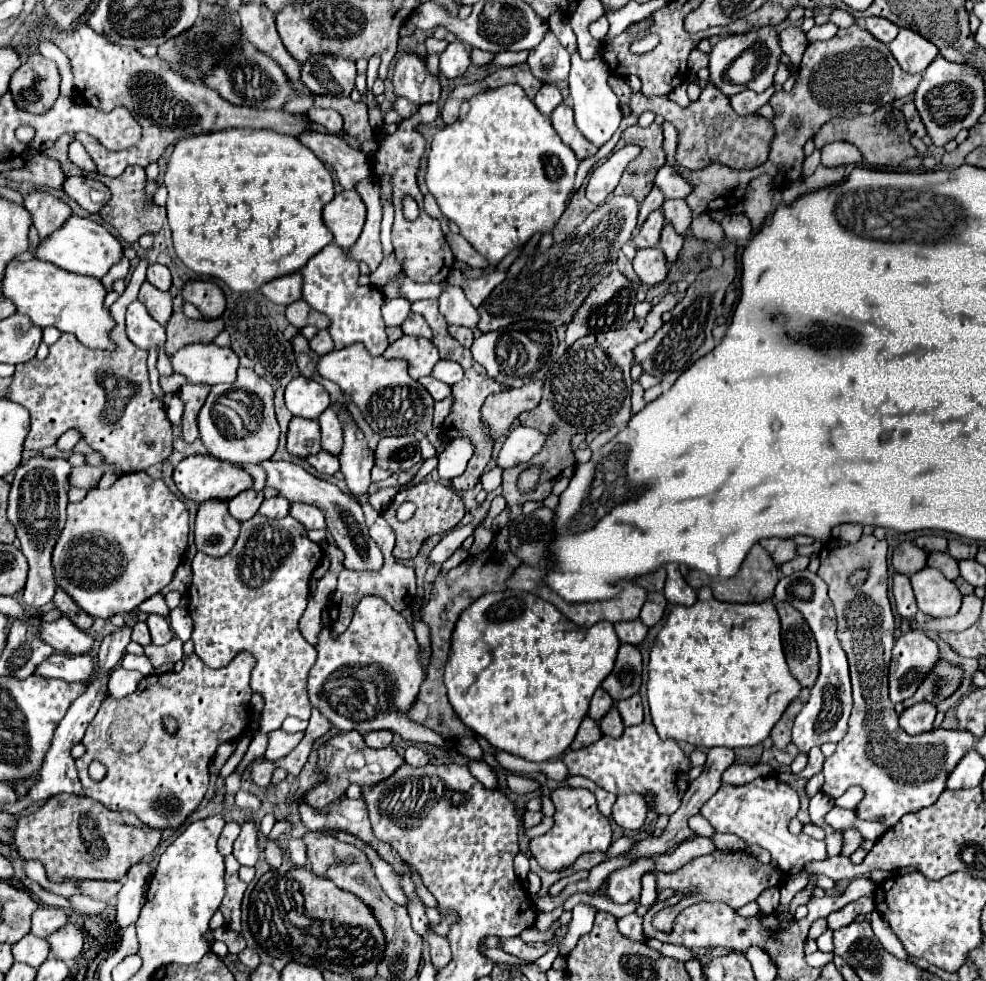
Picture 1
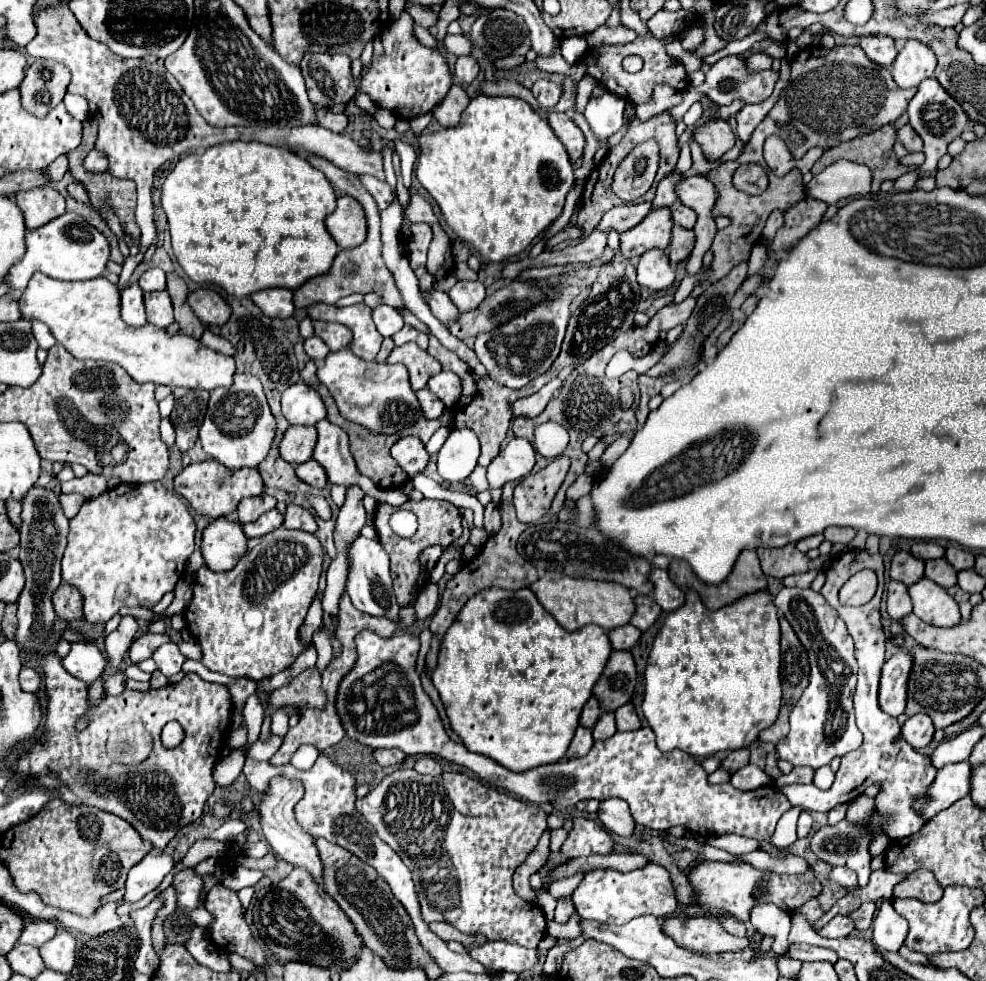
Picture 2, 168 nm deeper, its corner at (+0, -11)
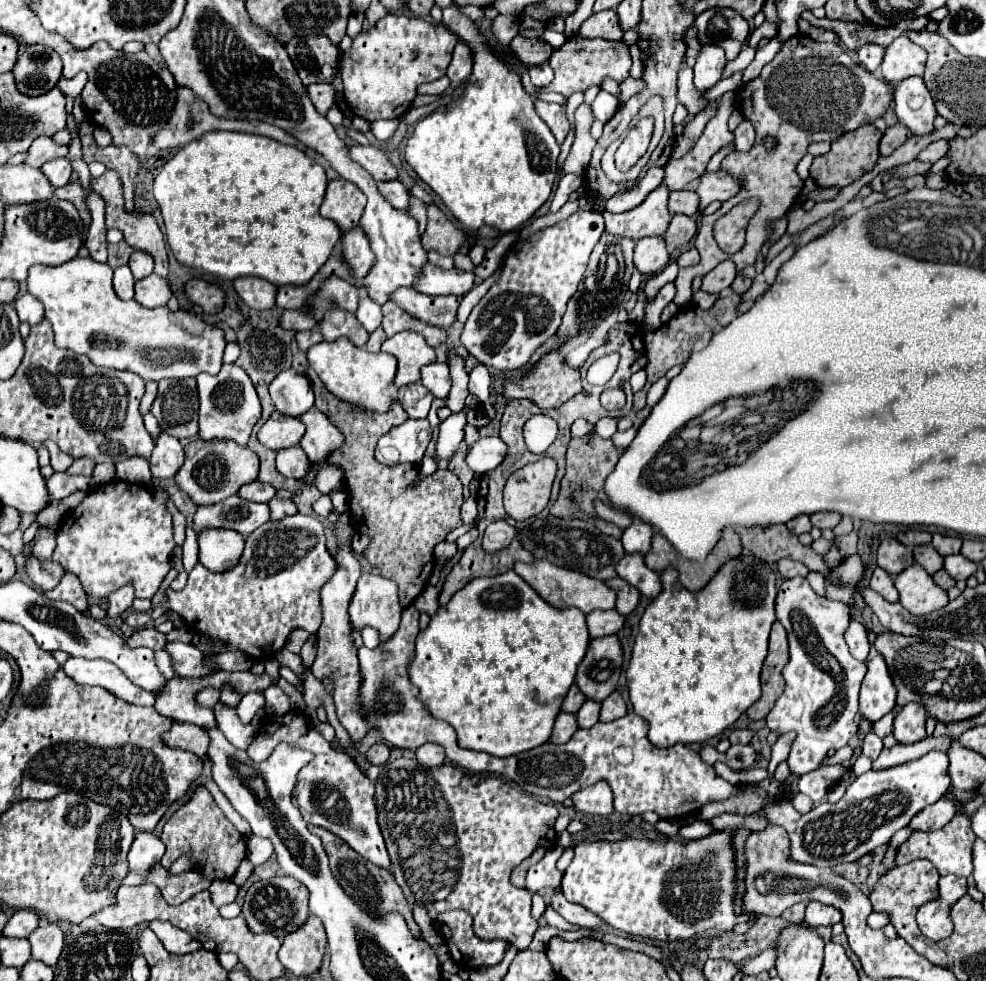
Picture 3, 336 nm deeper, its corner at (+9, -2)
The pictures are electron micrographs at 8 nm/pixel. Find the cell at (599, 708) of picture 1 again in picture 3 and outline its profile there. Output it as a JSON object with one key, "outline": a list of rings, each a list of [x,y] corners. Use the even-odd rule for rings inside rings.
{"outline":[[[572,685],[570,691],[568,691],[568,695],[566,695],[566,699],[564,699],[564,703],[562,703],[562,711],[576,713],[584,705],[584,701],[586,701],[584,693],[576,685]]]}

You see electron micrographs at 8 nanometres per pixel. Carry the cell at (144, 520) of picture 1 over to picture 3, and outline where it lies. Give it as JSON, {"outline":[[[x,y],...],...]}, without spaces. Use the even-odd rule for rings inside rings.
{"outline":[[[114,479],[90,491],[82,499],[82,503],[74,509],[70,519],[64,521],[64,525],[58,529],[56,551],[52,561],[60,563],[66,571],[78,575],[86,595],[96,603],[106,599],[112,591],[128,583],[134,587],[136,597],[150,599],[158,591],[166,573],[170,571],[170,555],[172,555],[172,549],[176,547],[172,513],[166,505],[168,501],[170,501],[170,495],[162,487],[152,489],[152,487],[144,487],[136,483],[126,483],[120,479]]]}

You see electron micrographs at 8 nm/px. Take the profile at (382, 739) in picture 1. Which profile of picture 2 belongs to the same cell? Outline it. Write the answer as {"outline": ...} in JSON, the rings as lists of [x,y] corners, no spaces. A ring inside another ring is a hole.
{"outline":[[[375,750],[373,756],[379,766],[395,766],[405,760],[405,754],[401,750]]]}

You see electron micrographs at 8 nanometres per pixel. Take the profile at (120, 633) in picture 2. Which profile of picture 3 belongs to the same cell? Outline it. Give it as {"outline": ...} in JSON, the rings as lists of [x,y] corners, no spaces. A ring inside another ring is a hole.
{"outline":[[[132,585],[120,587],[116,593],[112,593],[112,597],[108,597],[108,603],[110,603],[110,607],[108,607],[108,619],[122,617],[122,613],[132,607],[132,601],[134,601],[134,589],[132,589]]]}

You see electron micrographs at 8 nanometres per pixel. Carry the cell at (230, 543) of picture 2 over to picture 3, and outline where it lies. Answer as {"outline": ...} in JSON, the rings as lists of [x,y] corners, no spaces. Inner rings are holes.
{"outline":[[[208,527],[198,531],[200,563],[210,571],[232,569],[244,549],[244,539],[232,529]]]}

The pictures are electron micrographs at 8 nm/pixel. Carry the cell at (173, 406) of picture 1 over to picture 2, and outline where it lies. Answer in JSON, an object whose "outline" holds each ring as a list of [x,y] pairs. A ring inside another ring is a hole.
{"outline":[[[165,418],[165,420],[161,422],[161,440],[167,442],[169,448],[175,446],[175,430],[173,430],[173,426],[169,424],[169,418]]]}

